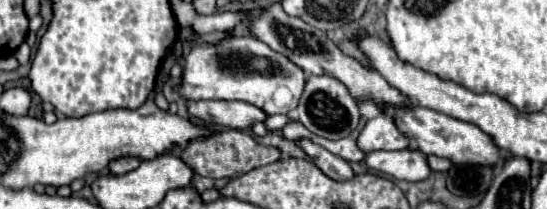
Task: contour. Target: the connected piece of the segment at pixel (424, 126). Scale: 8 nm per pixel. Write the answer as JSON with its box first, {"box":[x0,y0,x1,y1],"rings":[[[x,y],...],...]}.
{"box":[385,107,505,167],"rings":[[[385,107],[389,115],[393,115],[397,127],[413,139],[413,143],[425,153],[425,155],[437,155],[453,161],[455,165],[487,165],[487,167],[503,167],[505,157],[501,155],[501,149],[495,145],[493,137],[487,137],[481,129],[475,129],[475,125],[467,125],[465,121],[455,121],[453,117],[447,117],[439,111],[427,109],[427,107],[409,107],[409,109],[391,109]]]}

